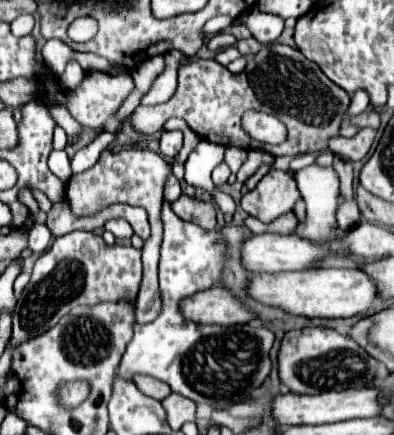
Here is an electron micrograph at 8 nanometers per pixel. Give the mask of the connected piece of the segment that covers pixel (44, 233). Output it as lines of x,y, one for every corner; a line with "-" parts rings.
34,224
32,230
28,232
28,250
32,254
42,254
48,248
50,240
52,240
50,230
44,224

